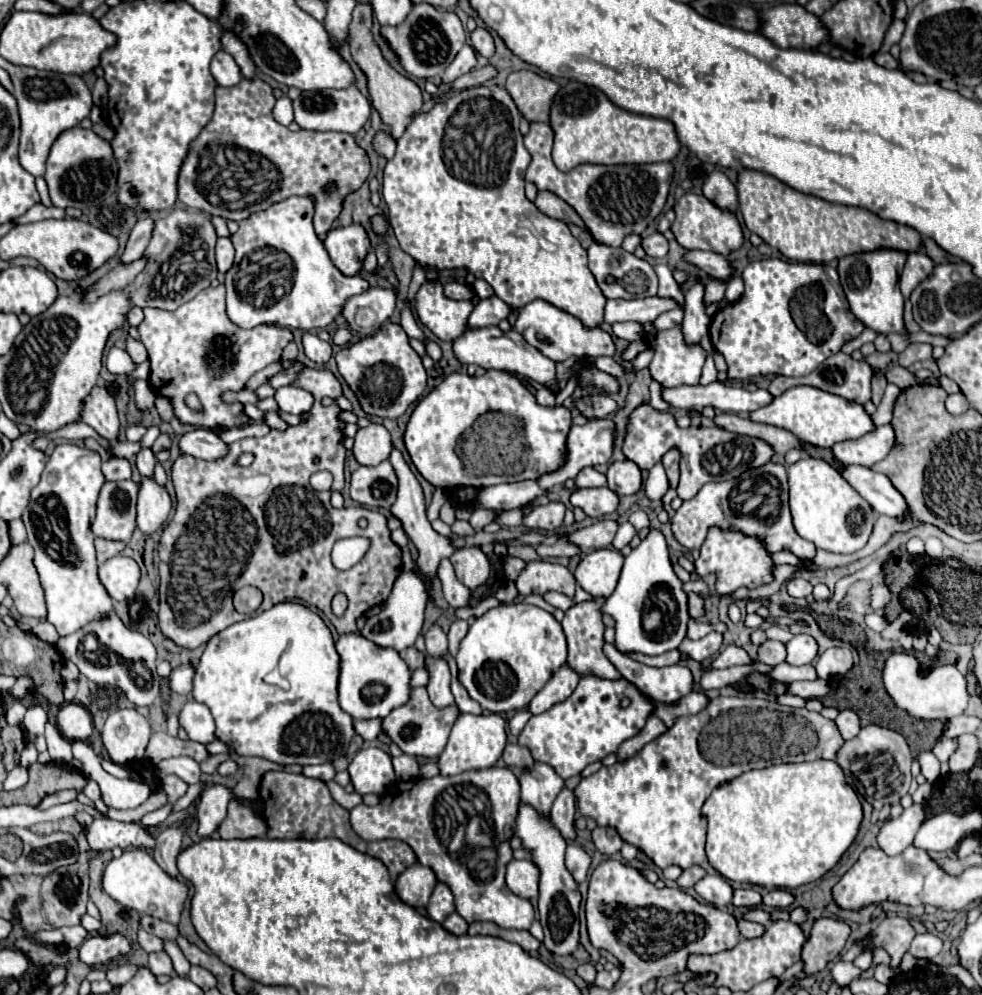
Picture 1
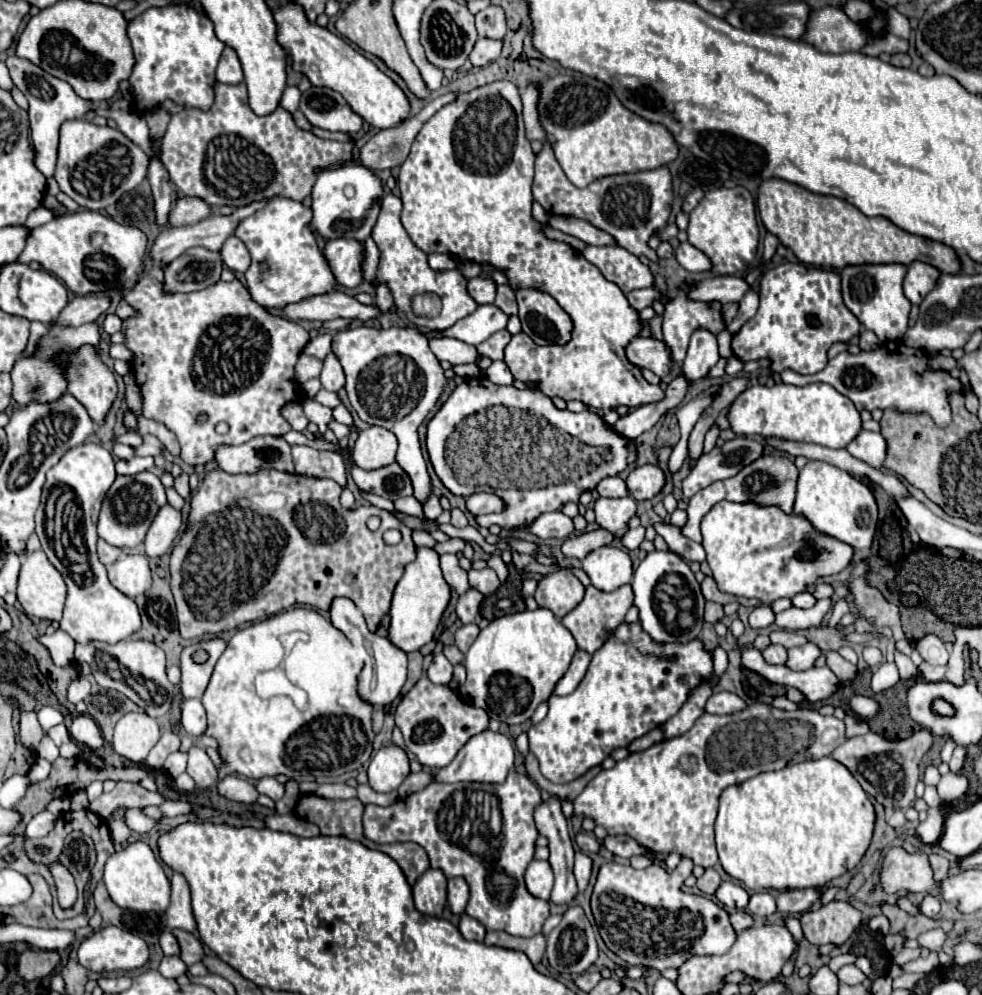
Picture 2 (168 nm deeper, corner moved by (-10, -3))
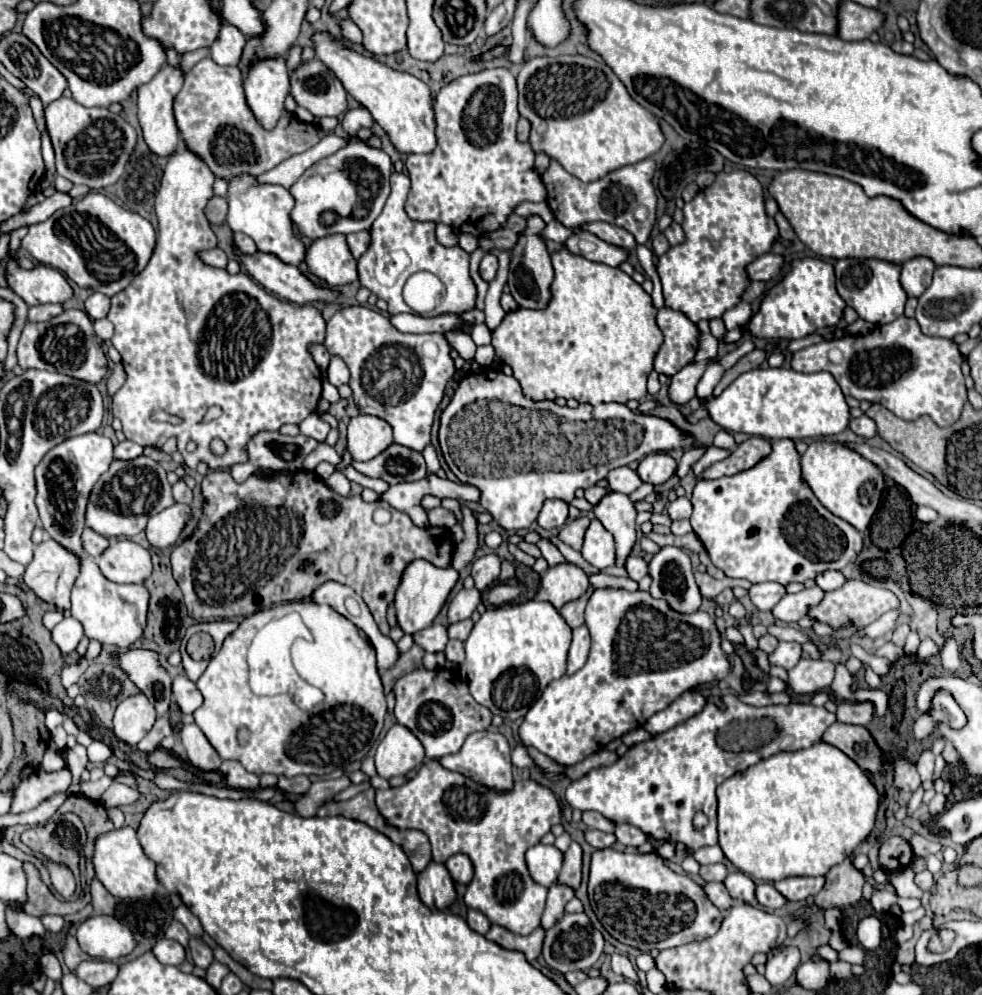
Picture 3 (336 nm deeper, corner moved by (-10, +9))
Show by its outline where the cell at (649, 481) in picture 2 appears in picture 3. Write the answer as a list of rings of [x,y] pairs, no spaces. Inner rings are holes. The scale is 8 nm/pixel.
[[[649,454],[639,462],[639,478],[649,484],[667,482],[677,470],[677,462],[669,454]]]

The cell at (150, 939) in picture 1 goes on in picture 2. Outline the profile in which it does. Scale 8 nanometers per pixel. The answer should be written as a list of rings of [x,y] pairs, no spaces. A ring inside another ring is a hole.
[[[163,930],[163,932],[161,932],[159,944],[161,944],[161,948],[163,948],[163,952],[165,952],[167,956],[177,956],[177,954],[179,954],[179,944],[177,944],[175,936],[173,936],[169,930]]]

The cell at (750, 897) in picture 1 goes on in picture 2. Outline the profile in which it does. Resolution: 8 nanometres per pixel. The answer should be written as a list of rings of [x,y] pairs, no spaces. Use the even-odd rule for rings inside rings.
[[[769,892],[751,894],[747,910],[749,910],[751,914],[755,914],[755,916],[771,916],[773,912],[777,912],[777,908],[775,908],[775,898],[773,898]]]

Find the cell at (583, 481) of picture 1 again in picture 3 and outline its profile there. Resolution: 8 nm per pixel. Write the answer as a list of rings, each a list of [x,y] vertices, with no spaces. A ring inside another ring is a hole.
[[[621,466],[621,468],[611,470],[607,480],[609,480],[609,488],[613,492],[621,492],[621,494],[631,494],[643,484],[639,474],[635,470],[631,470],[629,466]]]

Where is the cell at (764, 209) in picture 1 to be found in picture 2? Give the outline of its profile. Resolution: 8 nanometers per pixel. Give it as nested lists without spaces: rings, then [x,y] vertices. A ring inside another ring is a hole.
[[[769,178],[759,184],[757,210],[767,232],[777,236],[785,248],[793,250],[803,264],[841,270],[849,264],[911,264],[921,260],[941,272],[959,272],[957,254],[949,246],[909,234],[887,218],[869,218],[841,198],[813,194],[781,178]]]

